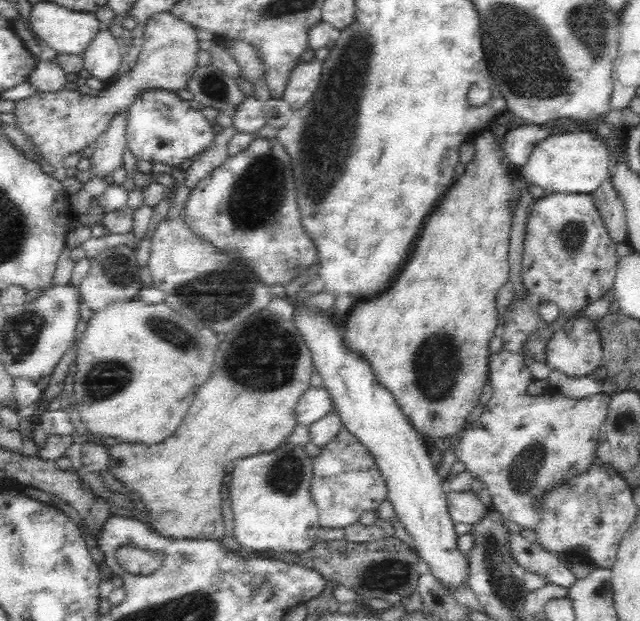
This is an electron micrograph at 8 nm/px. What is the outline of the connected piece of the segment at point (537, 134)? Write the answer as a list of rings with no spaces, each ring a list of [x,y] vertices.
[[[530,124],[515,127],[504,135],[502,148],[504,148],[505,161],[508,166],[514,167],[516,172],[521,172],[527,159],[532,154],[536,143],[550,137],[552,131],[543,125]]]

